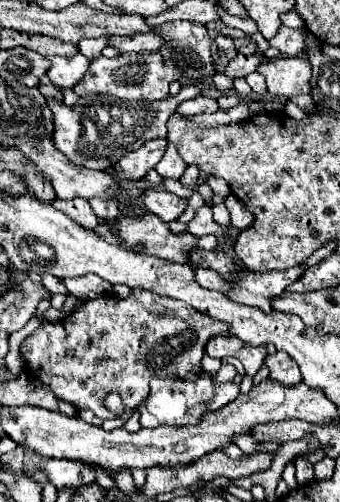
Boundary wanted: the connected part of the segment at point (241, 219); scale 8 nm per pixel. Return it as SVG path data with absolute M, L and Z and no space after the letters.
M229 194L229 196L225 198L225 206L227 206L229 212L233 214L233 216L231 216L233 226L237 226L239 230L247 228L247 226L253 222L253 214L251 214L251 212L247 210L247 206L245 206L241 200L237 200L233 194Z

